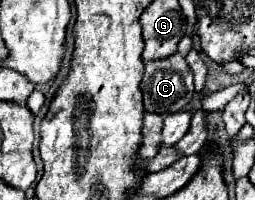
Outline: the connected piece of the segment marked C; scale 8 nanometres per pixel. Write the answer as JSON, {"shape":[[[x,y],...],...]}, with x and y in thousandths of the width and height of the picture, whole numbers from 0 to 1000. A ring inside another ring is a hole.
{"shape":[[[675,270],[667,290],[643,300],[604,300],[604,310],[565,310],[565,390],[557,390],[557,470],[565,470],[565,540],[573,560],[612,560],[612,570],[682,570],[714,550],[761,480],[761,390],[745,360],[745,330],[706,270]]]}

